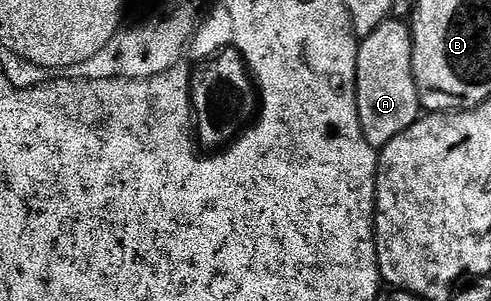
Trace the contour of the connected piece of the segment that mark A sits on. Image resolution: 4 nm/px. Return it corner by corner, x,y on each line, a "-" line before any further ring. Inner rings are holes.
389,17
376,26
375,31
367,32
358,43
358,61
356,62
356,104
360,114
360,124
368,144
382,149
398,133
410,129
416,120
421,118
420,95
422,88
416,84
412,68
412,32
407,22
399,18

